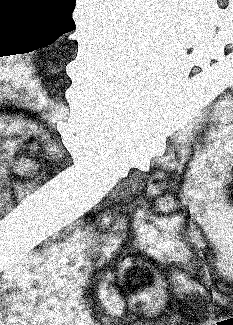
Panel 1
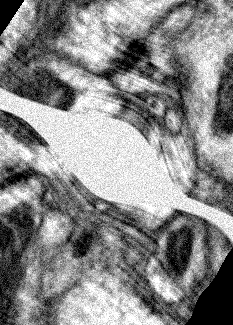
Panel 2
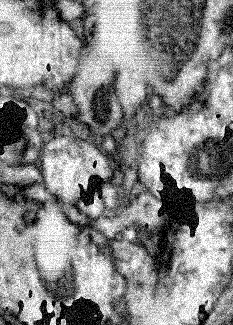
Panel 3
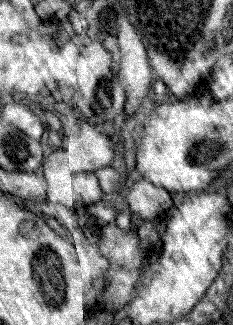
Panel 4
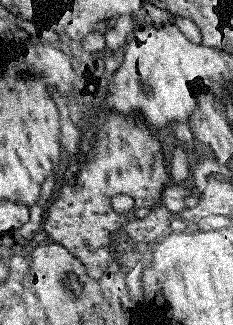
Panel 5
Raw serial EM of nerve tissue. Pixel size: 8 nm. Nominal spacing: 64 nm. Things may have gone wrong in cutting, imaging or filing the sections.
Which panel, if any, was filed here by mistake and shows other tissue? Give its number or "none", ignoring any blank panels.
5

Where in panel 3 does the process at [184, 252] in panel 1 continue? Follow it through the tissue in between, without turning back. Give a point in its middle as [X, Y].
[69, 166]

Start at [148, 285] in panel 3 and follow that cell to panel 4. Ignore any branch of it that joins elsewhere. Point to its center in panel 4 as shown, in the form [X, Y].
[121, 248]

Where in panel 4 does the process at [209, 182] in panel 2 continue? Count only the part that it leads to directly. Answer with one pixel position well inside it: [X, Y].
[84, 188]

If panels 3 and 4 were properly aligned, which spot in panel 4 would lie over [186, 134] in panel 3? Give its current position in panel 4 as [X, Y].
[187, 122]

